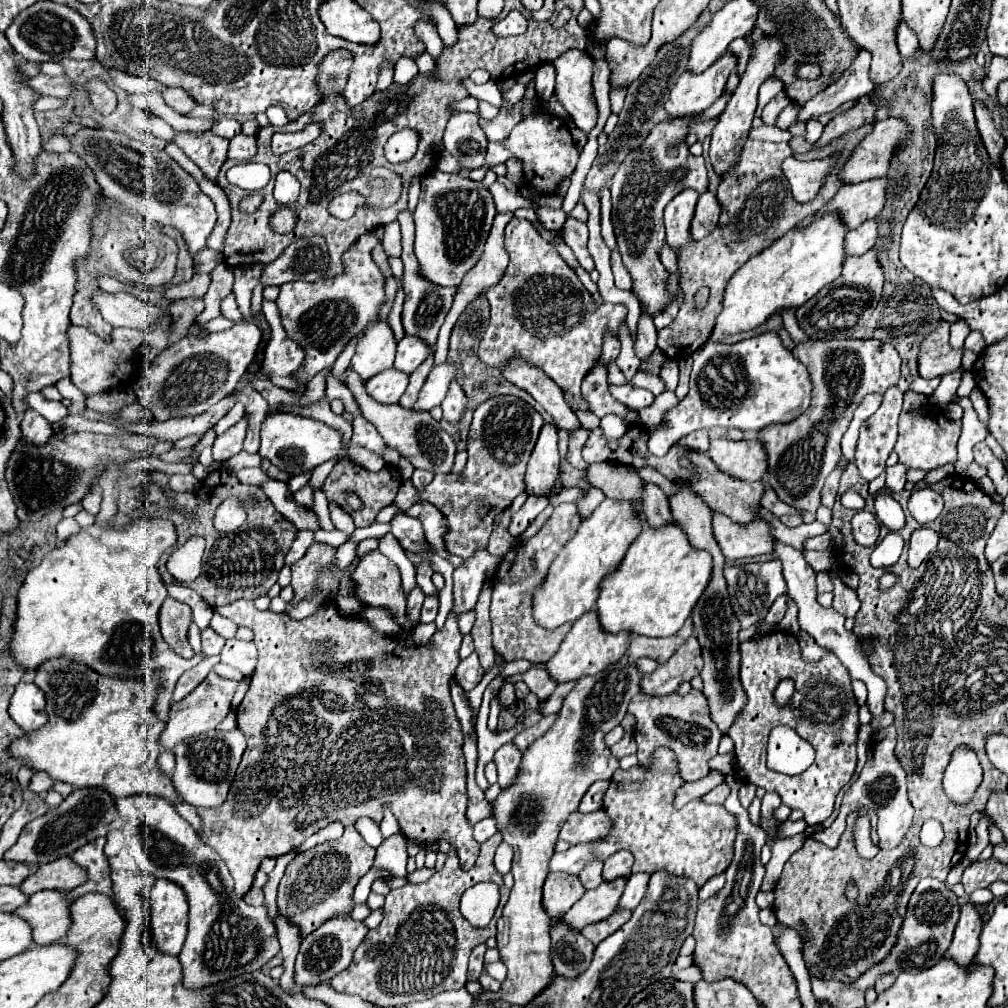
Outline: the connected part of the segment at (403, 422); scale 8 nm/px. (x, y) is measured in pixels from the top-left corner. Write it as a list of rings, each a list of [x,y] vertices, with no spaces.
[[[348,368],[342,376],[342,382],[346,384],[346,388],[354,394],[354,400],[360,408],[360,414],[374,424],[374,428],[378,430],[378,434],[382,436],[382,440],[386,442],[386,446],[398,450],[401,456],[410,460],[415,469],[424,469],[437,473],[451,473],[454,464],[454,454],[456,454],[456,446],[452,436],[448,436],[440,424],[422,410],[412,410],[412,408],[402,408],[400,404],[380,404],[374,398],[368,398],[368,394],[364,394],[364,380],[356,378],[356,372],[352,368]]]

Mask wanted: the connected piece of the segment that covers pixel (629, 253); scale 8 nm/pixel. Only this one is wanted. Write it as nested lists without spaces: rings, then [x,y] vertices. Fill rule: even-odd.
[[[688,120],[664,122],[652,128],[640,148],[632,150],[624,164],[610,180],[612,192],[612,226],[616,230],[616,244],[626,270],[632,276],[632,294],[640,300],[646,314],[660,314],[672,304],[668,292],[668,270],[660,262],[660,248],[664,246],[664,208],[680,192],[692,188],[698,194],[708,190],[708,174],[702,156],[692,156],[684,144]],[[638,164],[652,164],[650,170],[636,170]]]

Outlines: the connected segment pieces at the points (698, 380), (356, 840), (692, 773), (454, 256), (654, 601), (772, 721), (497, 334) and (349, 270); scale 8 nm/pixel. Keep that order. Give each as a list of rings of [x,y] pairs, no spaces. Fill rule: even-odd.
[[[764,332],[760,336],[740,340],[736,344],[722,344],[722,342],[708,340],[704,346],[700,346],[700,350],[692,354],[692,360],[694,360],[694,366],[690,374],[688,396],[680,400],[676,408],[666,412],[664,420],[668,422],[668,430],[666,428],[658,430],[648,440],[648,452],[654,456],[664,456],[678,438],[700,428],[724,426],[724,428],[740,428],[742,432],[756,434],[772,422],[790,422],[798,418],[810,406],[812,382],[810,382],[808,370],[798,358],[794,358],[794,354],[788,348],[784,348],[776,332]]]
[[[346,826],[342,838],[318,844],[312,850],[296,854],[286,866],[286,874],[278,886],[278,908],[294,924],[302,928],[302,936],[314,932],[326,920],[348,914],[352,910],[352,892],[358,880],[372,868],[374,848],[354,830]]]
[[[692,690],[686,696],[680,694],[668,694],[668,696],[646,696],[646,694],[636,694],[632,698],[628,712],[636,716],[636,728],[634,728],[634,740],[638,744],[638,762],[648,764],[650,754],[658,746],[668,746],[674,750],[678,764],[680,764],[680,774],[686,782],[698,780],[710,772],[708,760],[718,754],[718,740],[720,740],[720,730],[716,722],[712,722],[708,714],[708,702],[700,690]]]
[[[432,170],[422,178],[422,192],[414,210],[416,242],[414,252],[420,262],[420,272],[430,282],[440,286],[458,286],[460,278],[480,260],[484,238],[496,216],[490,192],[462,174],[446,174]]]
[[[674,520],[668,522],[668,526],[660,526],[660,530],[646,528],[628,548],[620,568],[608,578],[604,578],[604,582],[600,584],[600,598],[596,602],[600,624],[606,632],[612,634],[620,630],[632,630],[634,634],[652,636],[652,638],[672,636],[680,630],[680,626],[684,626],[686,618],[692,614],[710,578],[712,578],[712,556],[708,556],[706,550],[692,548],[688,536],[684,534],[684,530],[680,530],[680,526]]]
[[[774,630],[762,640],[746,640],[740,644],[740,682],[748,702],[740,718],[728,730],[734,740],[736,772],[744,782],[776,792],[782,804],[802,810],[810,826],[822,824],[834,810],[834,802],[844,784],[850,782],[856,768],[856,740],[858,740],[858,702],[852,694],[850,676],[834,654],[828,654],[818,664],[806,664],[798,650],[794,650],[794,636]],[[782,678],[792,678],[796,684],[794,696],[786,706],[776,706],[772,692]],[[774,726],[792,726],[816,750],[814,764],[800,776],[786,776],[772,772],[766,766],[766,742]]]
[[[512,218],[508,222],[504,248],[508,250],[510,264],[504,278],[486,290],[490,324],[480,342],[478,358],[500,372],[514,356],[524,358],[524,362],[548,374],[564,392],[570,392],[581,411],[589,412],[581,396],[582,378],[592,370],[592,362],[598,360],[604,334],[618,334],[620,324],[626,320],[626,306],[596,304],[576,272],[540,236],[530,220]]]
[[[374,234],[360,236],[356,246],[344,252],[344,274],[338,274],[336,278],[286,282],[280,286],[276,304],[280,308],[282,326],[288,338],[294,338],[294,342],[298,342],[306,354],[300,374],[296,374],[300,382],[310,382],[320,370],[330,368],[348,340],[374,320],[378,306],[384,302],[384,278],[370,256],[370,250],[378,244],[380,240]]]

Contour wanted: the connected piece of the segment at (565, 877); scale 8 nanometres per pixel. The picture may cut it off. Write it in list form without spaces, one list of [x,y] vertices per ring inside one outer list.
[[[548,874],[544,884],[544,908],[552,920],[564,916],[572,904],[576,904],[584,896],[584,886],[580,886],[580,878],[576,874]]]

